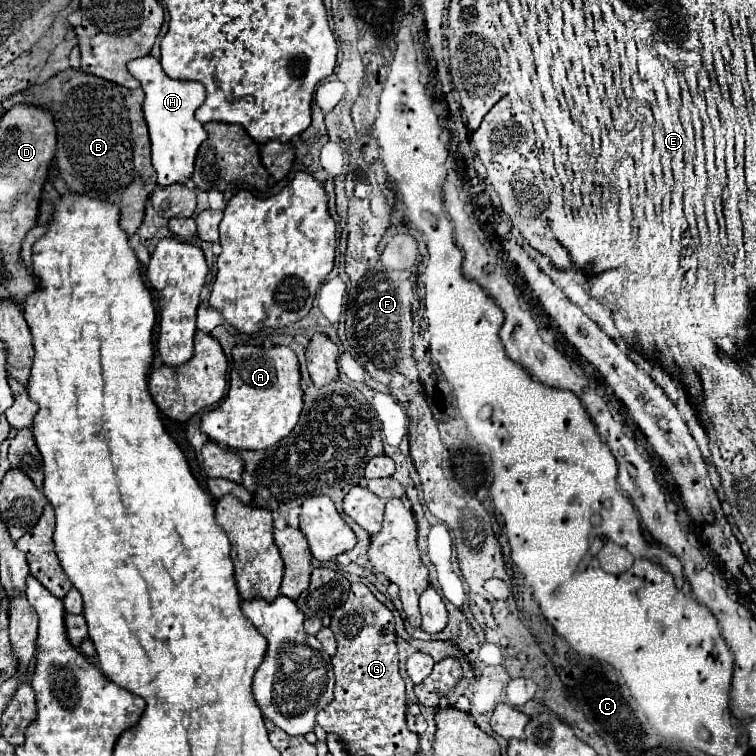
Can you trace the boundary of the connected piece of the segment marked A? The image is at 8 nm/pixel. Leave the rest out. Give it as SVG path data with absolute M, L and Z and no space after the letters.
M248 347L232 349L232 371L228 397L200 419L200 431L222 447L266 449L286 437L298 423L302 411L302 387L298 359L288 347Z

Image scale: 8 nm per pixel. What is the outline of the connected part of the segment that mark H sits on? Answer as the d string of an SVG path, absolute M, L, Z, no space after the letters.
M144 55L140 59L132 59L128 63L128 71L132 77L136 77L146 93L142 109L144 119L148 123L150 141L152 141L152 165L158 175L158 185L166 187L172 183L186 183L192 177L194 169L194 157L200 147L200 143L206 139L204 125L196 121L194 111L204 103L206 91L196 81L184 81L184 79L172 79L164 73L158 59L152 55Z

